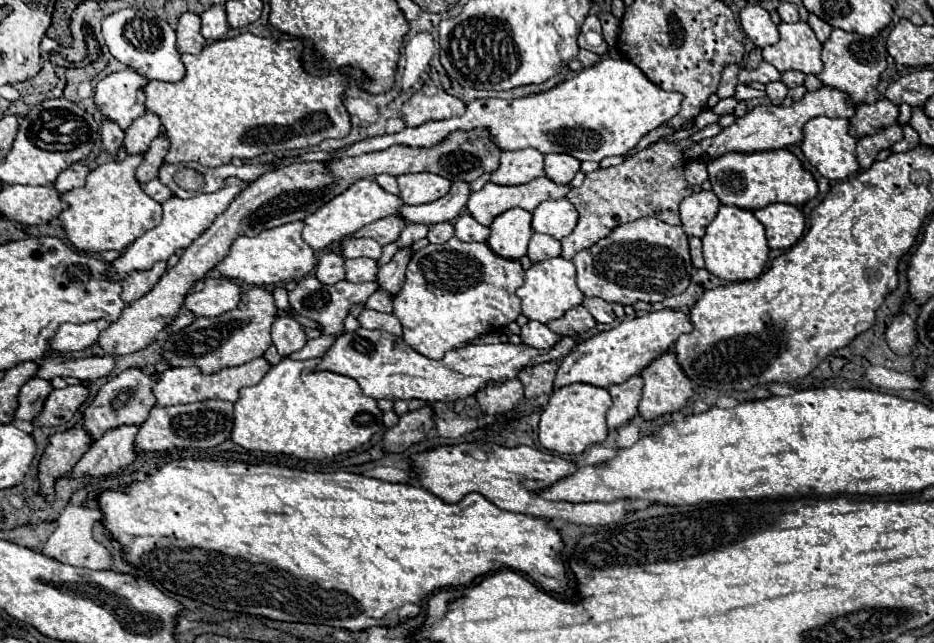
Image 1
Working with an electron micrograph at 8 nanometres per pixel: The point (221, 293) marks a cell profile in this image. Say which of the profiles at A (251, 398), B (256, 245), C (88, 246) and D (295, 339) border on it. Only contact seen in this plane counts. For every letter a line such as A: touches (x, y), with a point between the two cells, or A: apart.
A: apart
B: touches (226, 277)
C: apart
D: apart

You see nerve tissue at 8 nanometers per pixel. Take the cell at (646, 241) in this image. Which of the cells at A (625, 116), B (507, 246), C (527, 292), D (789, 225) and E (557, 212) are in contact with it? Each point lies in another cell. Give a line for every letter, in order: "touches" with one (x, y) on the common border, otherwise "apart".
A: apart
B: apart
C: touches (575, 279)
D: apart
E: apart

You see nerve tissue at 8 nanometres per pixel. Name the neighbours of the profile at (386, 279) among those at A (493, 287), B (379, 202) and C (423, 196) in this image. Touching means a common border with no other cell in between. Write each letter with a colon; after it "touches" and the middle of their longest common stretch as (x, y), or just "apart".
A: touches (404, 276)
B: apart
C: apart

